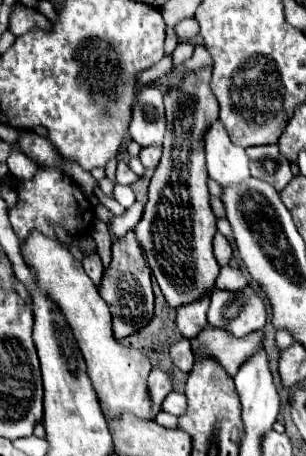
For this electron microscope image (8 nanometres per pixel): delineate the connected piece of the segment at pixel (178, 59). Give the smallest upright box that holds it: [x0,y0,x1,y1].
[172,43,194,69]

